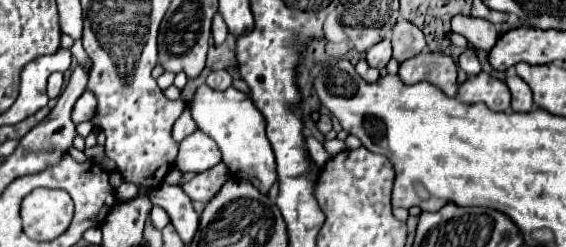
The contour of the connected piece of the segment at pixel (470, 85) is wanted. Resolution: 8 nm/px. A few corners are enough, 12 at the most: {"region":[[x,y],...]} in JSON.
{"region":[[485,71],[459,87],[459,101],[509,111],[505,83]]}

